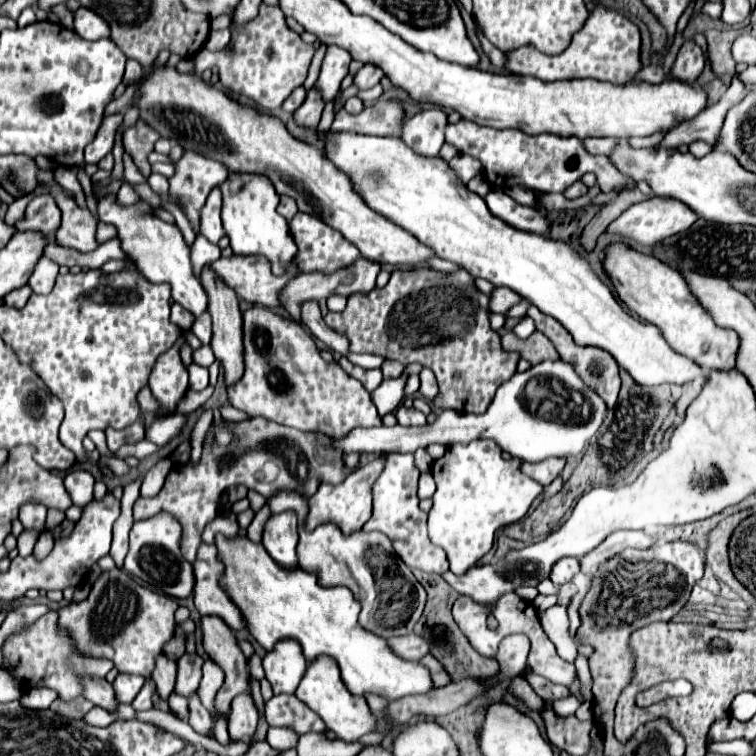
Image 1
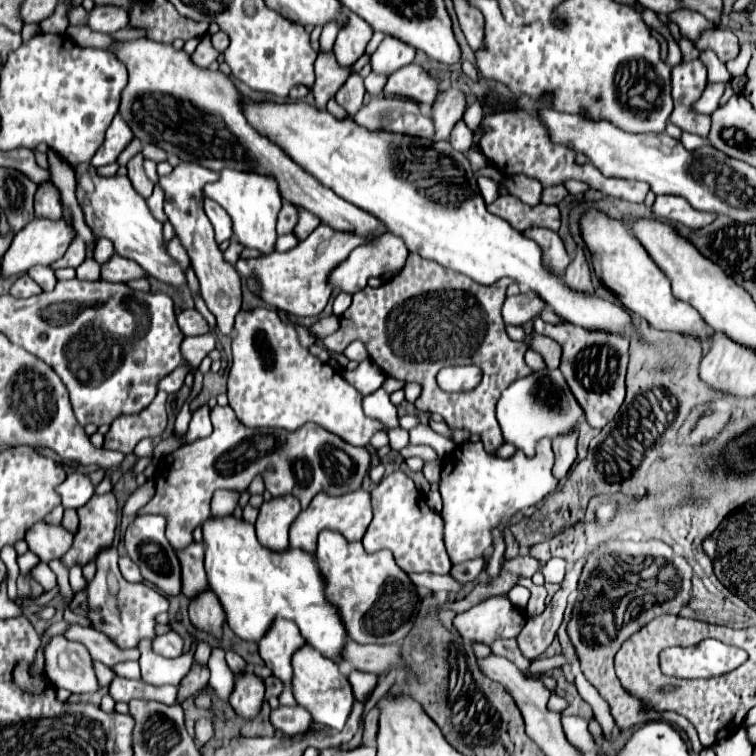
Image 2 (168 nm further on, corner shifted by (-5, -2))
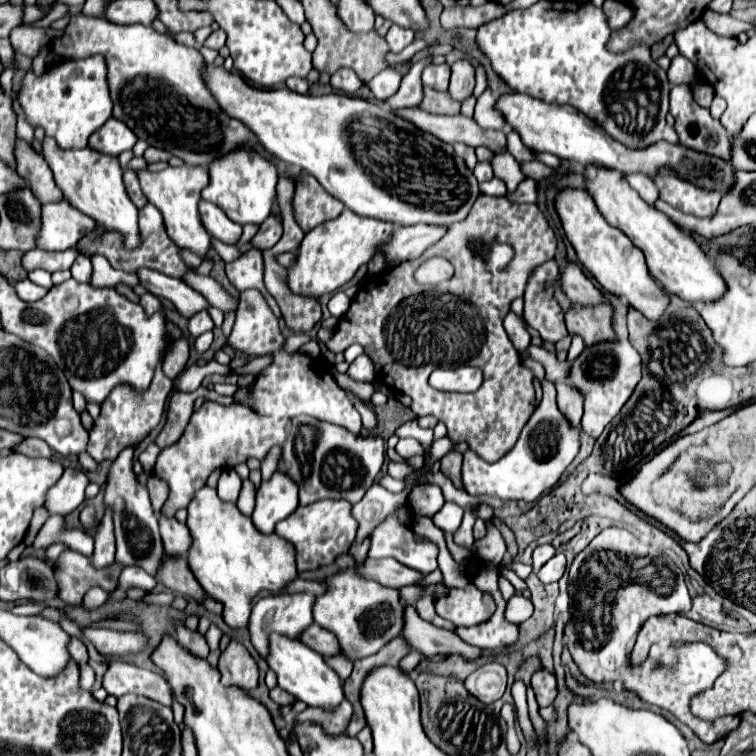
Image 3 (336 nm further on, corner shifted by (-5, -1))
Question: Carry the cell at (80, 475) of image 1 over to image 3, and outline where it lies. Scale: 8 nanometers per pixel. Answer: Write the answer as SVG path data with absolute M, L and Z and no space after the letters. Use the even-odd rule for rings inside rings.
M66 468L62 478L46 492L44 508L48 514L60 514L68 516L72 510L76 510L84 502L84 490L88 486L88 478L82 470Z

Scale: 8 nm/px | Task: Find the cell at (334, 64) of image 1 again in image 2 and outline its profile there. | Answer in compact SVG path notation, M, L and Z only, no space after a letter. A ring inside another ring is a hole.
M350 15L350 29L340 29L338 39L334 43L334 57L340 67L350 67L356 63L372 39L372 29L358 15Z

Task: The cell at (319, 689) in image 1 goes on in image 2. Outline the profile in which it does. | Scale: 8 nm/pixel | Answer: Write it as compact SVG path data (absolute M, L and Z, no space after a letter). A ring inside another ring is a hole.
M304 645L294 655L294 697L298 705L306 707L312 713L314 721L336 731L344 729L356 701L348 677L340 673L340 667L334 665L334 661L318 653L318 649L312 645Z

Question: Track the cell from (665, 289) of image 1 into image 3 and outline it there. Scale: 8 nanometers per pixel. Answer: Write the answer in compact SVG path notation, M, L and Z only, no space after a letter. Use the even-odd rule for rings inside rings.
M562 188L554 200L566 238L576 250L580 264L600 282L600 286L616 296L624 296L630 306L638 308L648 318L658 318L668 306L668 296L652 280L642 252L618 230L612 228L598 212L592 196L586 190Z

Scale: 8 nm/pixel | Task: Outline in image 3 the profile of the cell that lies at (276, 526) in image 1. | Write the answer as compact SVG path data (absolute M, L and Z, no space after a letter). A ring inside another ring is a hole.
M274 472L270 480L262 480L256 492L254 526L262 534L274 532L276 522L288 518L298 508L298 484L284 472Z

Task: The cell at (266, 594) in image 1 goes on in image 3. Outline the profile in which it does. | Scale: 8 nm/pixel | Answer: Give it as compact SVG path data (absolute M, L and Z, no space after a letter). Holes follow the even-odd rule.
M204 486L200 488L192 502L188 504L188 518L186 526L192 534L192 546L188 550L188 566L198 580L198 584L204 588L204 592L224 604L224 620L232 628L246 628L248 618L250 618L250 600L260 592L260 590L282 590L290 580L296 578L296 562L294 562L294 548L290 542L280 538L278 534L262 534L254 528L252 518L240 514L236 504L224 502L218 498L216 488Z

